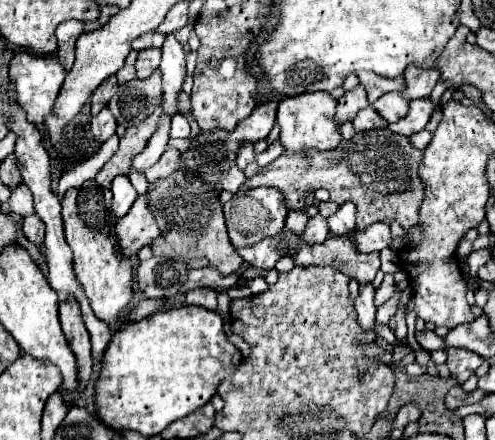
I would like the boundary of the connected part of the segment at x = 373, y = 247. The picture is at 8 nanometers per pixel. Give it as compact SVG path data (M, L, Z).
M382 222L370 224L364 230L354 230L348 236L354 242L356 250L358 252L366 252L366 254L368 252L380 252L380 250L388 248L390 242L392 242L392 238L390 238L390 226L382 224Z

